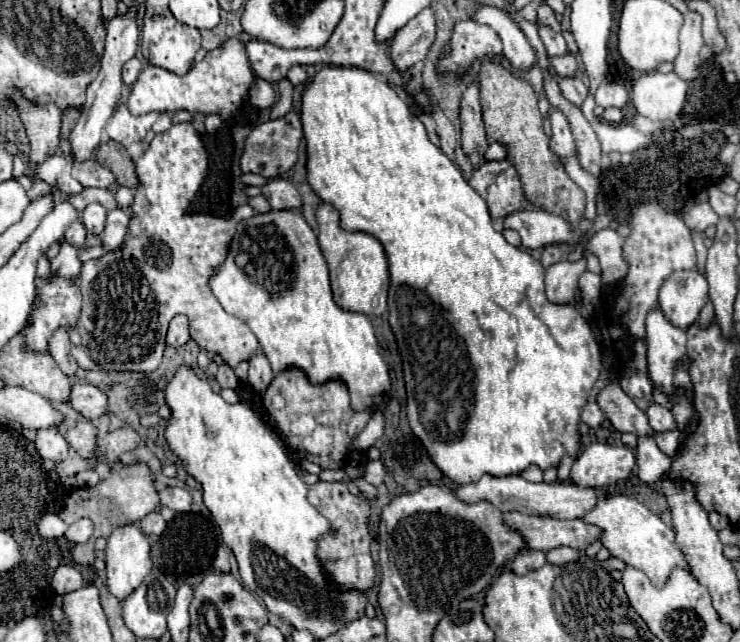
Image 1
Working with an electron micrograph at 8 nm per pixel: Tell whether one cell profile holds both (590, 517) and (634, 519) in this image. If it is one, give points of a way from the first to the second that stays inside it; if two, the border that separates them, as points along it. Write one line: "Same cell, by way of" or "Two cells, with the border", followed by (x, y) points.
Same cell, by way of (612, 514)

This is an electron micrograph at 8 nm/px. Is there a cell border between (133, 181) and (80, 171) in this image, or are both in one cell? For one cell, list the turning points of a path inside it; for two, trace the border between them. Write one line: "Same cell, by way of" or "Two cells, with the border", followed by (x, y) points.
Two cells, with the border (95, 158), (96, 161), (99, 162), (99, 164), (102, 164), (105, 168), (111, 170), (111, 172), (115, 175), (116, 181), (120, 184), (120, 187)

